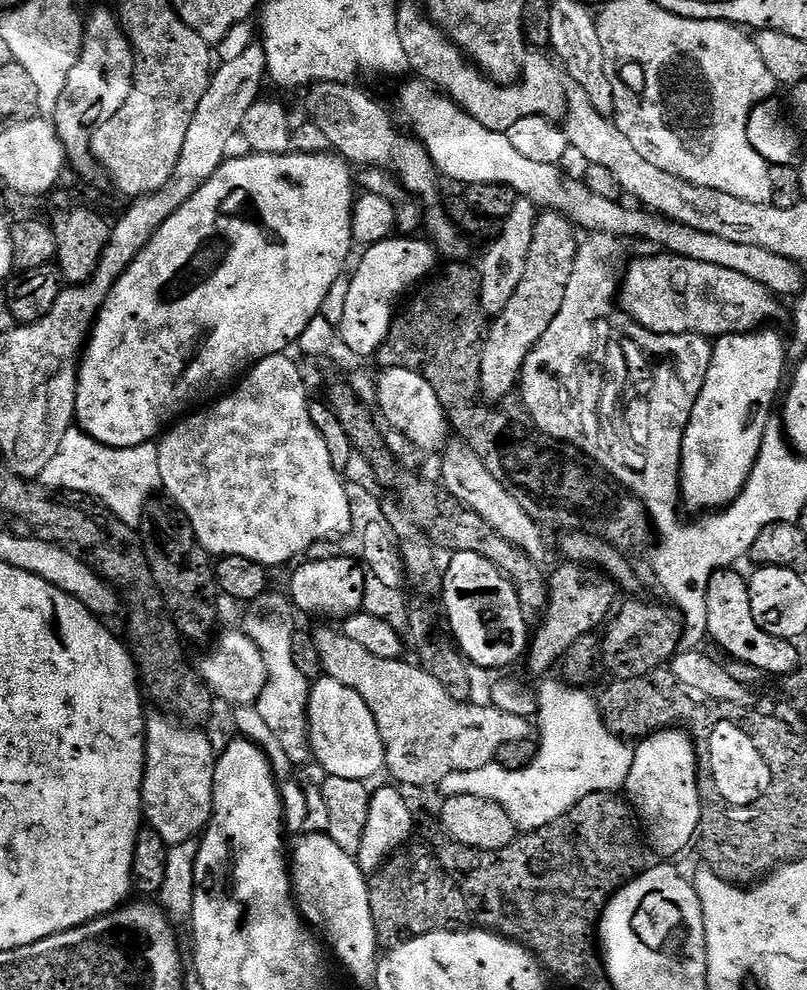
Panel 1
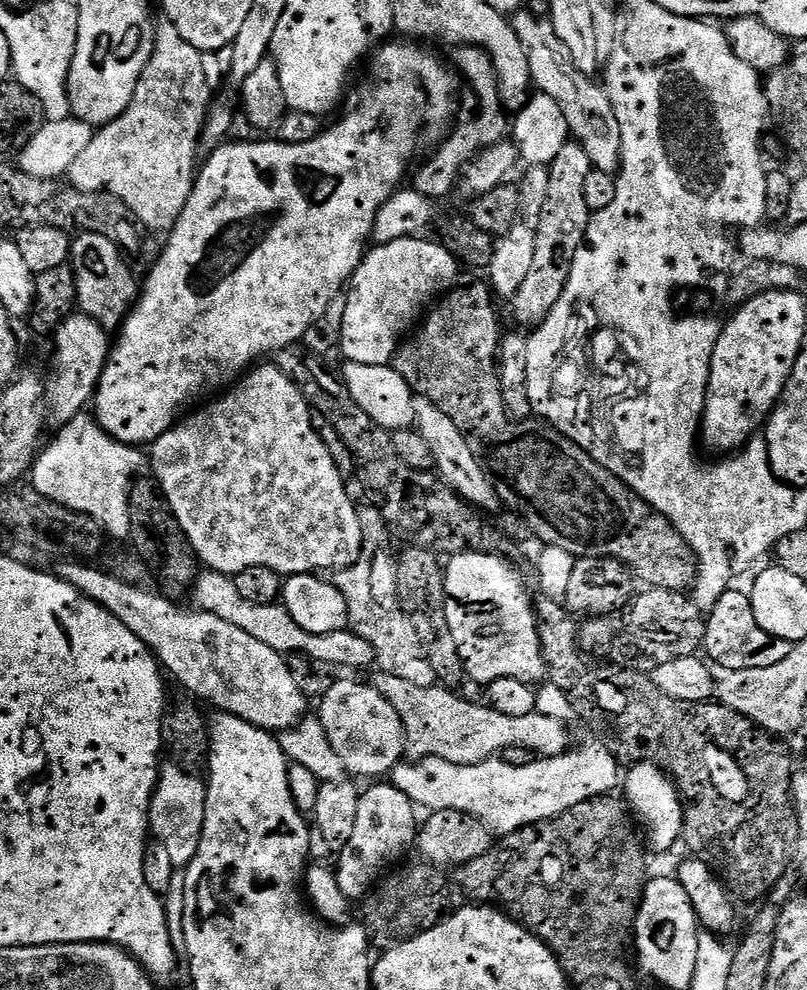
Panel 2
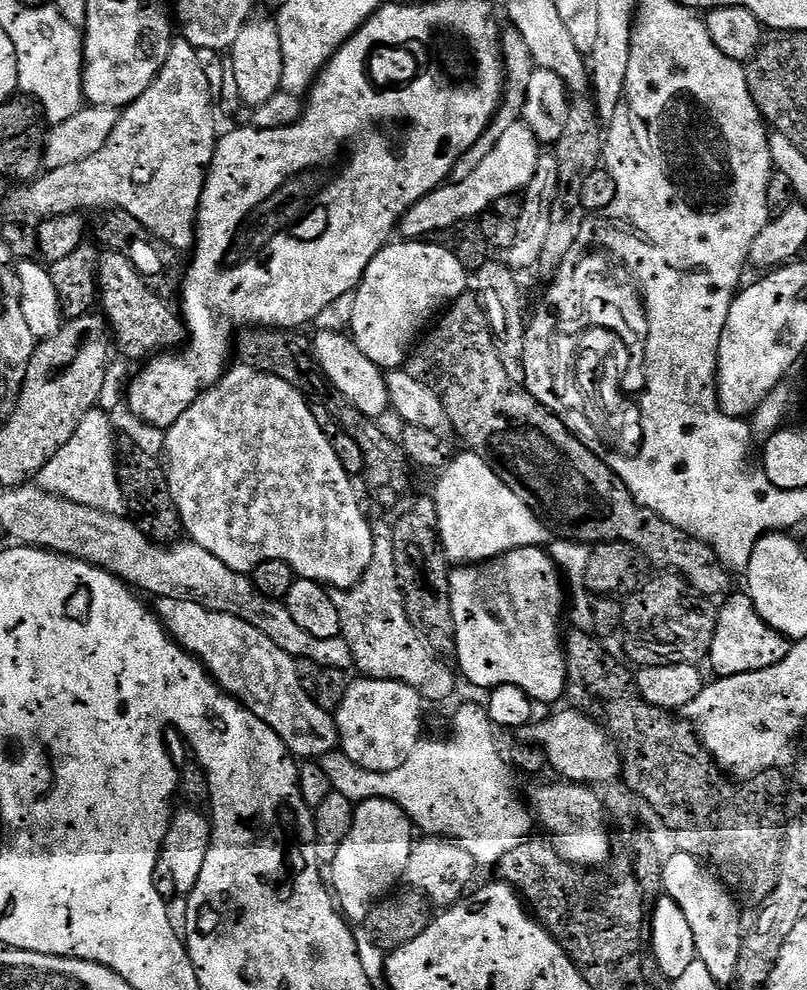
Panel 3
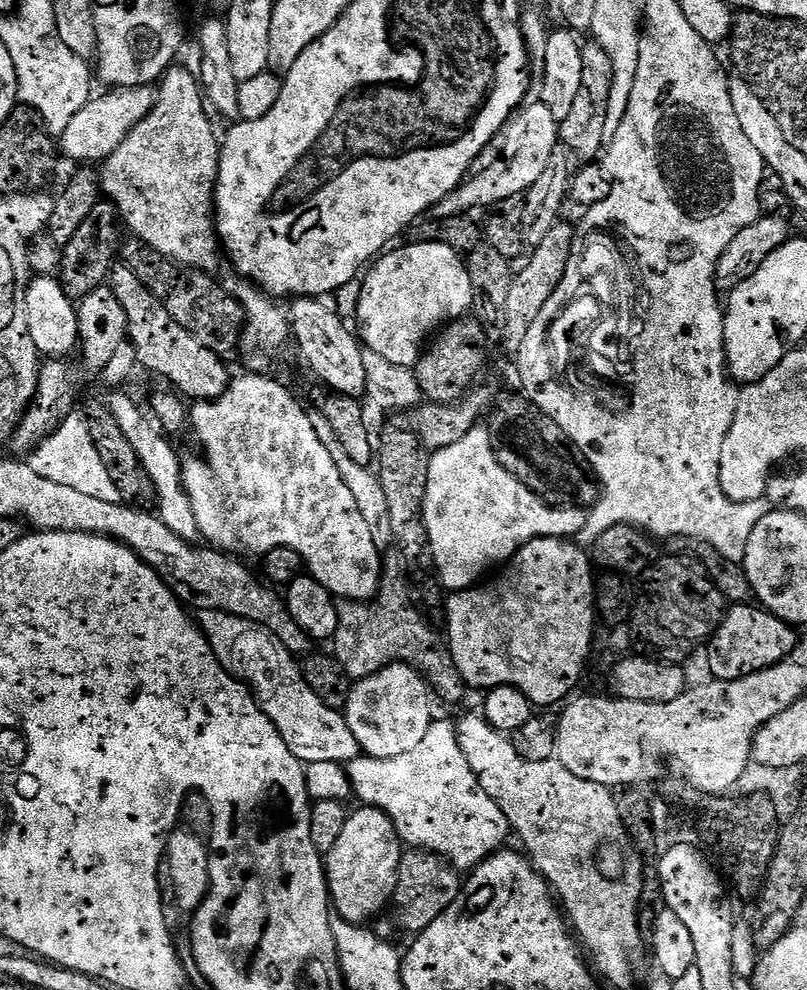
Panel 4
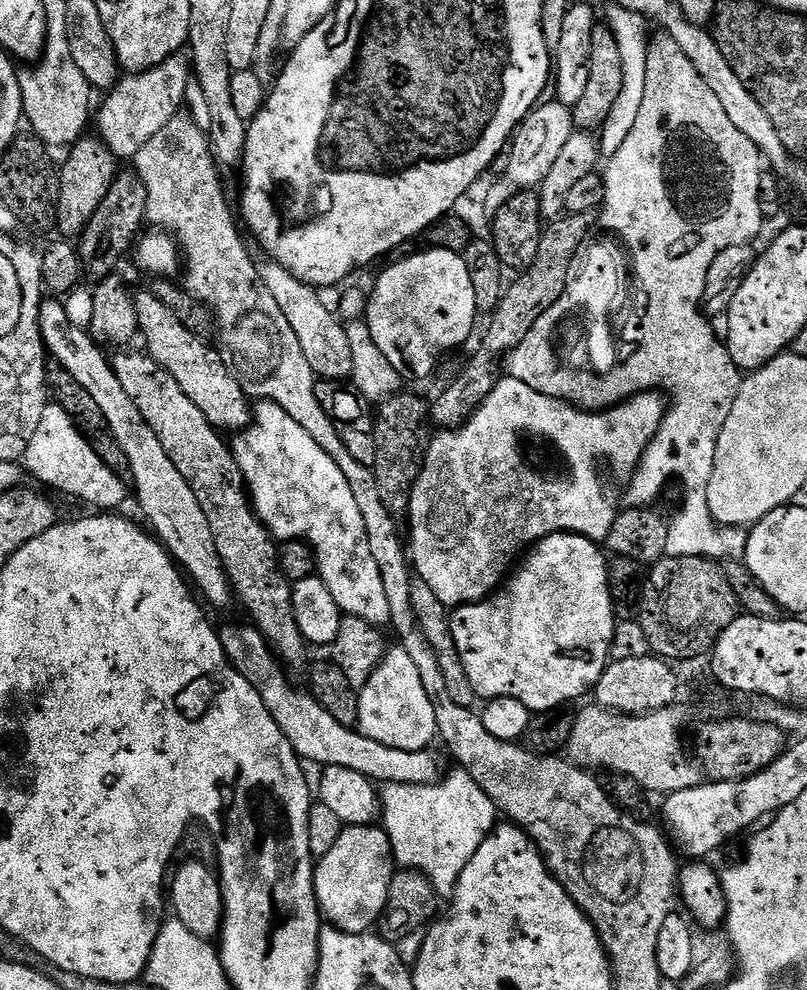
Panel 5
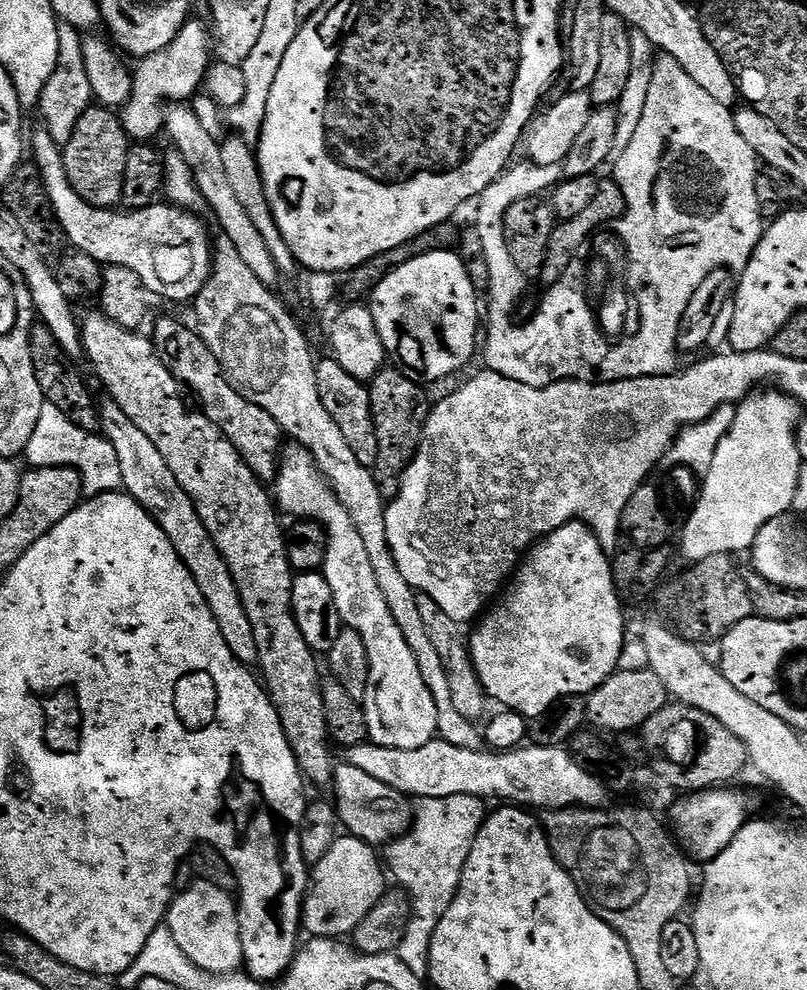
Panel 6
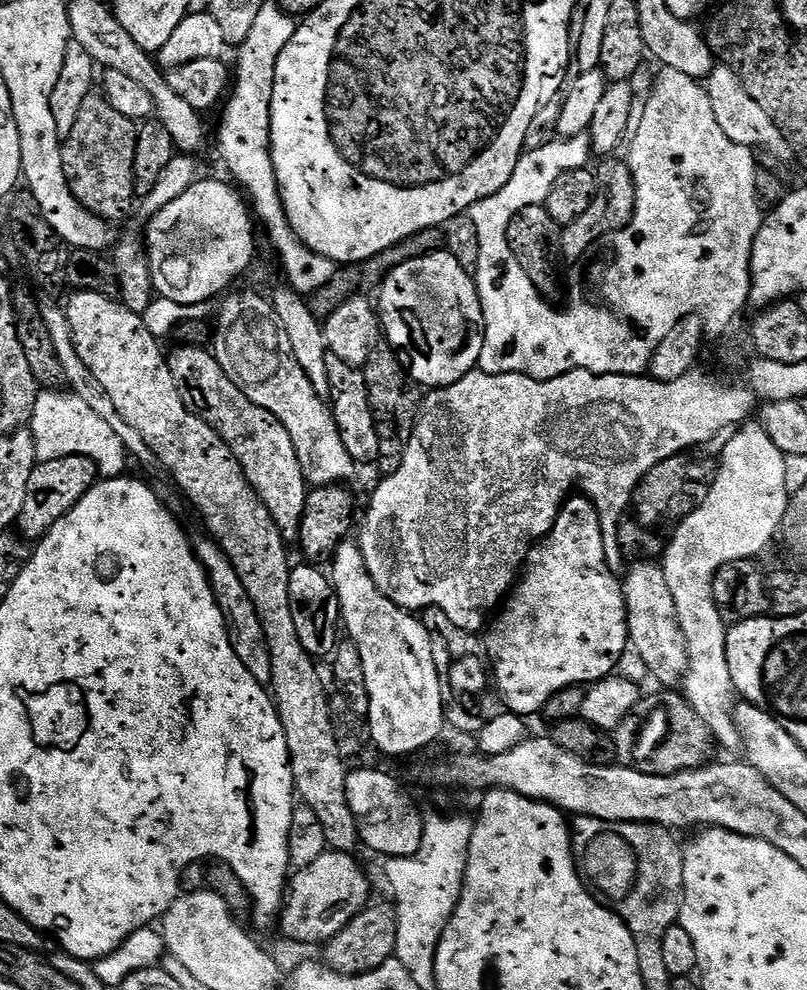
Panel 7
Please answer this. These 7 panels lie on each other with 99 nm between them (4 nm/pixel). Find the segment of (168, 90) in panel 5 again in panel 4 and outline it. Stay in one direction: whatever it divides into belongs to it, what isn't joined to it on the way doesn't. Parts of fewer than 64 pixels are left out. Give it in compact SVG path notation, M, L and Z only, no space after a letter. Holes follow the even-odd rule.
M151 87L118 88L105 91L105 96L97 95L92 98L84 109L79 110L70 121L64 133L58 138L58 148L72 160L84 160L80 162L103 162L126 142L130 130L142 122L150 114L150 110L156 104L156 92Z

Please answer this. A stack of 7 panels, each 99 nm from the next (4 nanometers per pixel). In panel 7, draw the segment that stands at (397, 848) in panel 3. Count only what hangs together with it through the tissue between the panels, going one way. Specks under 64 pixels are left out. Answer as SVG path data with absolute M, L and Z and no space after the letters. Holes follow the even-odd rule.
M329 850L322 854L322 858L310 862L310 866L295 869L286 885L284 906L278 917L279 935L283 939L293 939L309 946L323 945L366 907L370 900L368 876L354 857L347 852Z

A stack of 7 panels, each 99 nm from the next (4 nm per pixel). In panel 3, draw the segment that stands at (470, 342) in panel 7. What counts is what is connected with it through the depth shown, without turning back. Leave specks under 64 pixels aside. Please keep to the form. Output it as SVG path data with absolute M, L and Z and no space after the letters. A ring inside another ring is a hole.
M401 239L400 244L396 243L385 244L366 266L364 277L351 297L352 341L382 370L403 369L409 352L433 317L470 288L469 269L458 262L449 248L423 239Z

